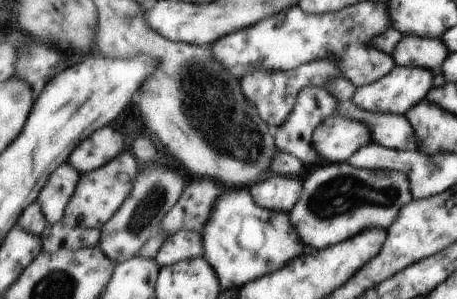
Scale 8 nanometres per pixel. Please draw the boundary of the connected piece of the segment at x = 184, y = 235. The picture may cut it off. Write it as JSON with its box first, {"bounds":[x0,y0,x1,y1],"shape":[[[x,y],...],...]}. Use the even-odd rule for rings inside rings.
{"bounds":[158,230,204,265],"shape":[[[180,230],[172,235],[166,235],[164,243],[159,247],[158,265],[176,264],[180,260],[192,260],[202,257],[204,242],[201,233],[192,230]]]}

